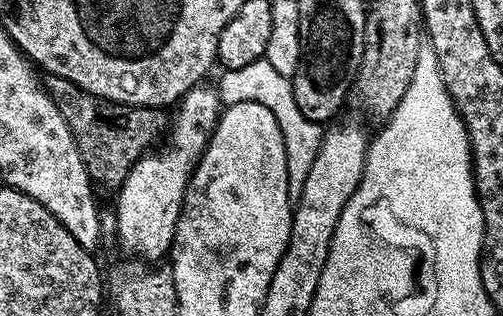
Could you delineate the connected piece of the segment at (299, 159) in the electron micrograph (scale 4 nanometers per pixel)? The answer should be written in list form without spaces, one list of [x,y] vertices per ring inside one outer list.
[[[258,60],[236,70],[224,69],[221,74],[223,75],[220,76],[219,82],[217,81],[217,86],[227,106],[238,102],[256,102],[265,104],[265,108],[273,112],[285,144],[289,196],[293,200],[299,199],[305,184],[305,176],[309,176],[309,168],[313,168],[313,160],[317,160],[319,145],[323,142],[325,133],[324,127],[301,116],[301,108],[297,108],[297,100],[293,100],[290,81],[283,78],[281,72],[277,72],[277,68],[273,68],[273,64],[269,64],[266,60]]]

